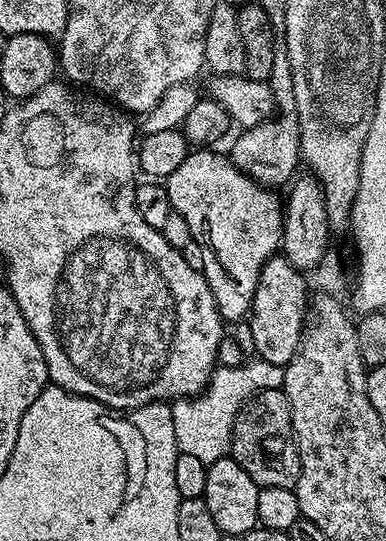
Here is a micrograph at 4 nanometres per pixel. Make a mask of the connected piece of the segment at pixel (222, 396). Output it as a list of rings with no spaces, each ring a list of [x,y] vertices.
[[[258,357],[236,367],[216,366],[204,391],[194,397],[176,399],[170,404],[175,430],[175,444],[180,452],[190,453],[209,464],[231,454],[231,430],[244,403],[259,391],[283,386],[283,368]]]

